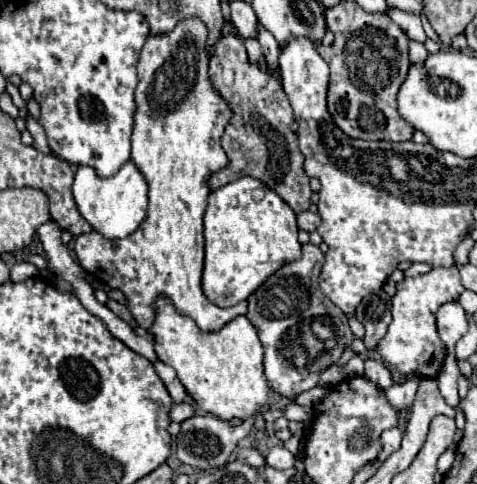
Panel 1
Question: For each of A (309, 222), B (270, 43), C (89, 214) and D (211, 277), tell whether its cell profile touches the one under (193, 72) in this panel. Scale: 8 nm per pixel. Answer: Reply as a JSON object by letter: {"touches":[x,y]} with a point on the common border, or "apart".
{"A":"apart","B":"apart","C":{"touches":[146,210]},"D":{"touches":[203,264]}}

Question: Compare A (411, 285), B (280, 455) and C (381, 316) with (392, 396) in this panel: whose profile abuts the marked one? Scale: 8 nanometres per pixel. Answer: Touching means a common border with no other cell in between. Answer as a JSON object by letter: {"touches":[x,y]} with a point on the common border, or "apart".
{"A":{"touches":[411,375]},"B":"apart","C":"apart"}

